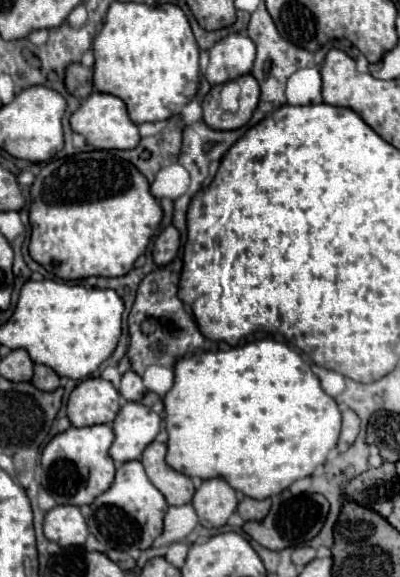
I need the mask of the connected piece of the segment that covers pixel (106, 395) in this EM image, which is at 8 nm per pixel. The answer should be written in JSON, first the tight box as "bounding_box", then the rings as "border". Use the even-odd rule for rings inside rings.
{"bounding_box":[66,377,120,427],"border":[[[88,377],[82,383],[78,383],[66,403],[66,413],[74,427],[86,427],[86,425],[98,425],[98,423],[110,425],[118,409],[120,409],[120,393],[114,389],[110,381],[104,381],[100,377]]]}

